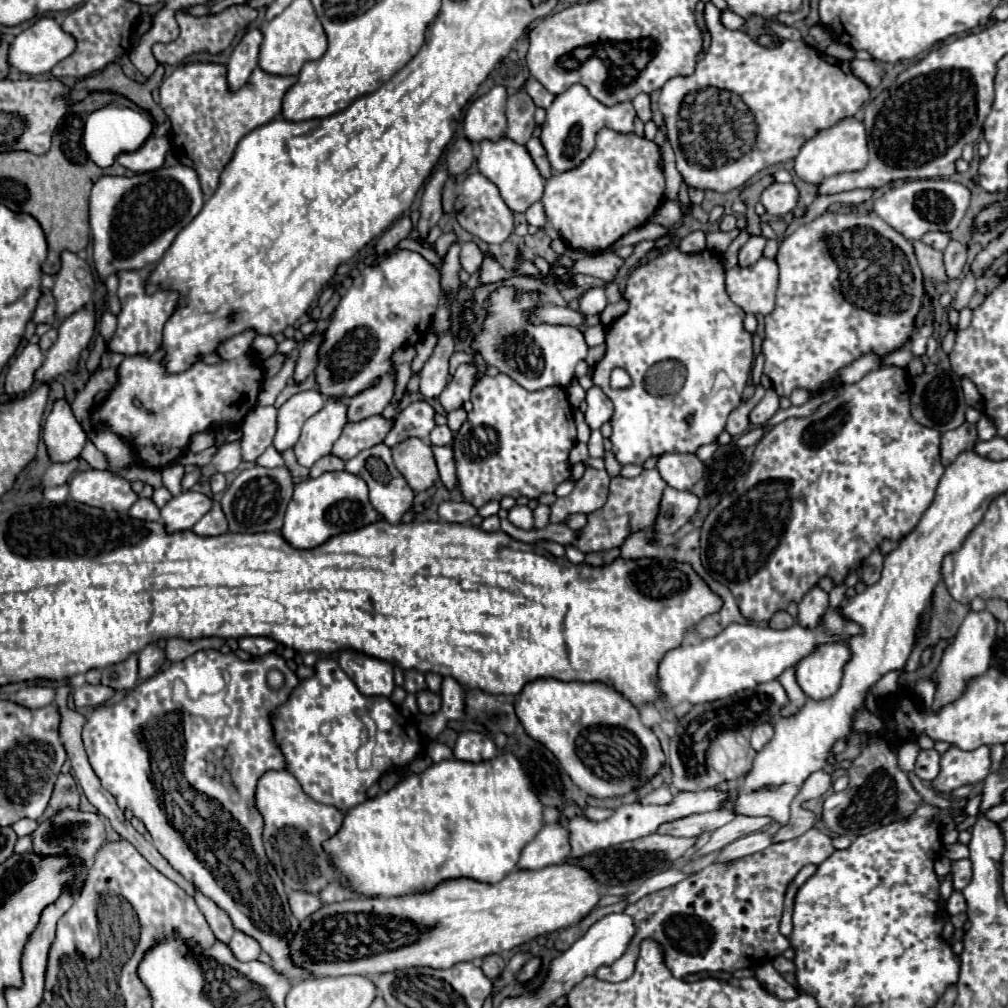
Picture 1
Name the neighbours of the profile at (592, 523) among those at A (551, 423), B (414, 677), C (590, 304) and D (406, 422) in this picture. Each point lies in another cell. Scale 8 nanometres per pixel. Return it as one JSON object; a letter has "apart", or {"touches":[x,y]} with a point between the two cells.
{"A":"apart","B":"apart","C":"apart","D":"apart"}

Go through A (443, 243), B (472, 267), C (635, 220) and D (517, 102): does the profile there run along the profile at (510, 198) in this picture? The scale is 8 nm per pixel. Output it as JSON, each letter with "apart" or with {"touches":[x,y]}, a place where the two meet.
{"A":"apart","B":"apart","C":{"touches":[543,189]},"D":{"touches":[513,140]}}

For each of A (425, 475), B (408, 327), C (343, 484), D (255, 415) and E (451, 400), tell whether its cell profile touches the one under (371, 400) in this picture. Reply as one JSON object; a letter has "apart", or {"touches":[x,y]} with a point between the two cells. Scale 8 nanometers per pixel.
{"A":"apart","B":{"touches":[370,386]},"C":"apart","D":"apart","E":"apart"}

